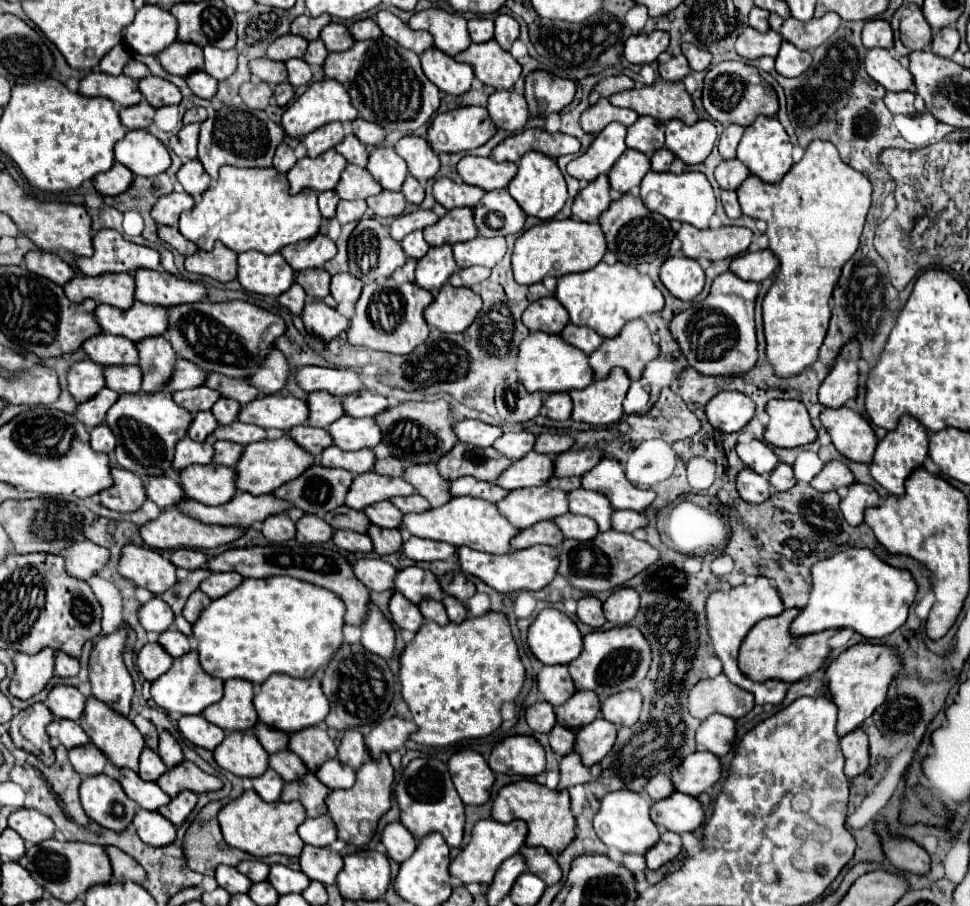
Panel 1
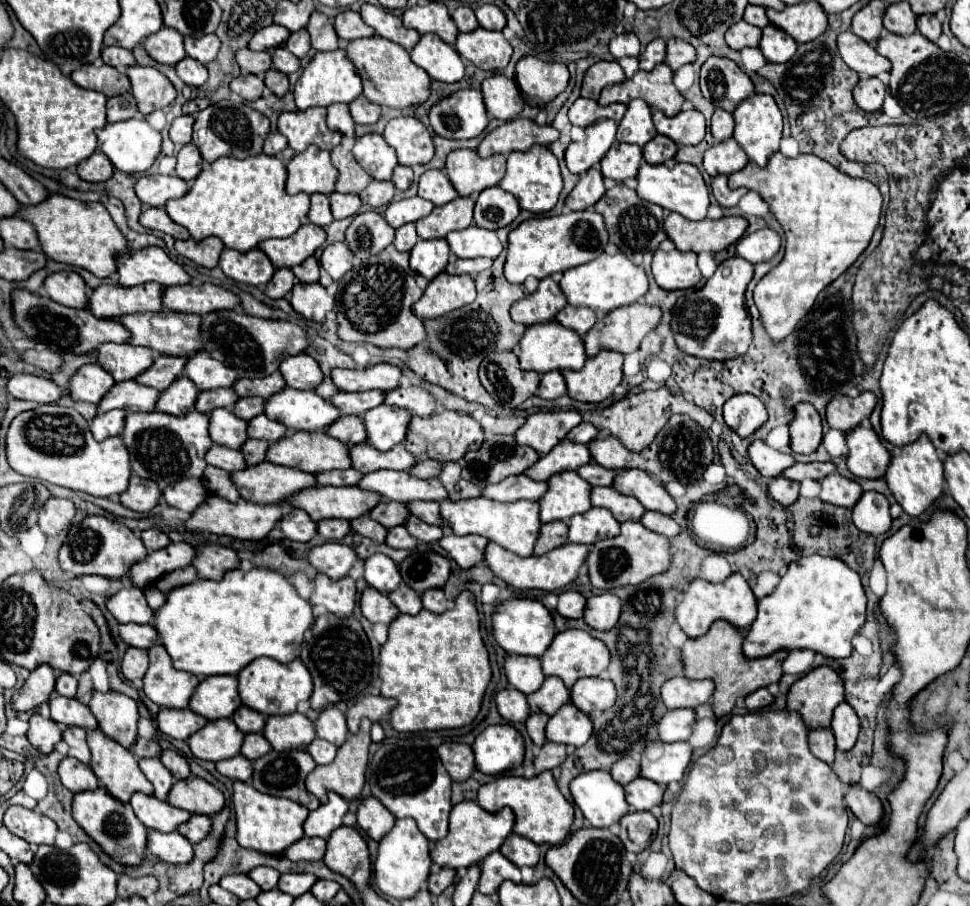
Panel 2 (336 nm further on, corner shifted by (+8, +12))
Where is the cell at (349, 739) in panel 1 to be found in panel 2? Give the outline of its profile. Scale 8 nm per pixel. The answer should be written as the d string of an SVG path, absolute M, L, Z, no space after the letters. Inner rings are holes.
M325 707L315 721L317 737L341 747L349 735L347 725L345 725L345 715L337 707Z

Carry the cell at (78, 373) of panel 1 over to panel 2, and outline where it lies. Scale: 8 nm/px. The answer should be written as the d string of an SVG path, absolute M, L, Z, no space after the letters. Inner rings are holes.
M97 363L79 367L69 379L69 395L73 401L99 403L113 385L113 377Z

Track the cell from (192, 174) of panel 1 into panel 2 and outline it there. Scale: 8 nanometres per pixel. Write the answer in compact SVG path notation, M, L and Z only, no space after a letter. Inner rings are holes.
M187 143L181 147L177 155L177 177L183 181L193 181L203 167L203 159L199 149L193 143Z

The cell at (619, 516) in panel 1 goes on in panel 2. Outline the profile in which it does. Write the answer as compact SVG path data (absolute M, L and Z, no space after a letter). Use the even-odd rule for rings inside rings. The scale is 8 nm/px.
M645 511L641 517L641 525L645 525L647 529L651 529L655 533L665 535L665 537L675 537L681 531L681 527L669 515L663 515L657 511Z

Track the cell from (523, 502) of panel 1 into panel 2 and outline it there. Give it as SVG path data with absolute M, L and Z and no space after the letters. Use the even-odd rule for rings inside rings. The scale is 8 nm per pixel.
M565 471L565 473L557 473L553 477L549 477L547 481L547 493L541 497L539 501L539 517L543 523L549 523L549 521L565 521L577 513L585 513L591 509L591 503L589 503L589 489L591 485L587 481L583 481L575 471Z

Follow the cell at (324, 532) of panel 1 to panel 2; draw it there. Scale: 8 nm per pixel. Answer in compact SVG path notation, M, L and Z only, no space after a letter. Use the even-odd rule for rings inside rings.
M321 519L321 521L317 521L317 533L329 541L341 541L349 531L351 531L351 525L345 519Z

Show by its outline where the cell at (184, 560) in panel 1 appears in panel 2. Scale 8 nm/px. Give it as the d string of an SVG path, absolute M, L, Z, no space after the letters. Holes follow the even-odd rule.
M147 529L147 531L143 531L143 533L141 533L141 539L143 539L147 551L165 549L165 547L171 543L169 537L167 537L163 531L159 531L159 529Z

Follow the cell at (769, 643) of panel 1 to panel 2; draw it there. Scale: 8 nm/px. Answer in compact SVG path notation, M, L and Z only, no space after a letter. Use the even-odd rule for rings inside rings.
M715 621L711 625L711 629L697 637L697 639L687 639L687 643L683 645L683 663L685 663L685 675L689 679L713 679L715 681L715 693L711 699L713 711L717 717L723 717L727 713L731 713L735 701L739 697L747 697L749 693L753 693L759 687L767 687L769 683L775 683L781 679L783 675L783 659L785 659L785 651L777 651L773 655L767 657L757 657L757 659L749 659L743 653L743 631L729 625L729 621Z

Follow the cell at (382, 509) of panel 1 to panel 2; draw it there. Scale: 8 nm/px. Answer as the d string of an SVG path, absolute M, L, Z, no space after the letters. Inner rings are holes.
M413 515L405 521L405 527L407 527L407 531L409 531L415 539L425 541L425 543L439 541L439 539L443 537L443 529L441 529L441 527L437 527L437 525L429 525L429 523L423 523L421 519L417 519L417 517L413 517Z

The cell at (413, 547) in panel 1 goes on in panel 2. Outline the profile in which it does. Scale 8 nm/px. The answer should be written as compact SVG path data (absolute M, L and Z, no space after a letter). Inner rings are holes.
M445 535L441 537L441 547L447 551L447 555L459 563L459 567L469 569L475 563L483 559L485 545L489 541L481 535Z

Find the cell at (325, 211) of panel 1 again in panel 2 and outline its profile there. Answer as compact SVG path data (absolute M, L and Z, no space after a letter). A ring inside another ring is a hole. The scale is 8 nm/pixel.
M313 193L311 195L311 209L309 209L309 221L319 225L319 227L325 227L333 221L333 215L331 215L331 207L329 207L329 195L325 193Z

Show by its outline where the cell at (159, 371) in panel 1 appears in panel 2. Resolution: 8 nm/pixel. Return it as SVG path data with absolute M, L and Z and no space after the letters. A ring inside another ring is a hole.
M179 375L165 391L159 393L155 409L169 415L185 415L193 409L197 393L199 391L193 381L189 381L189 377L185 375Z

